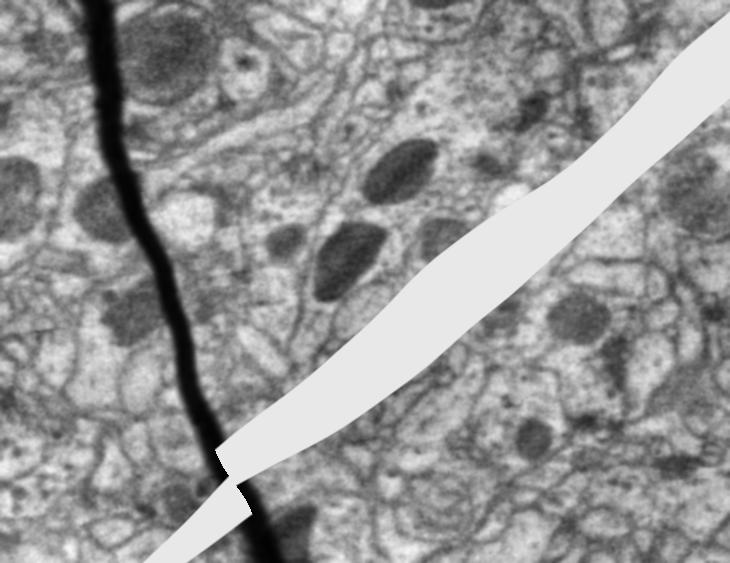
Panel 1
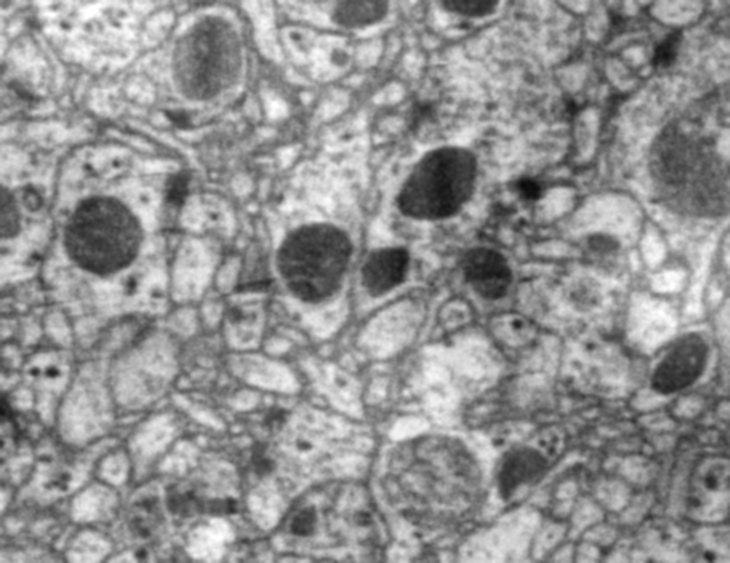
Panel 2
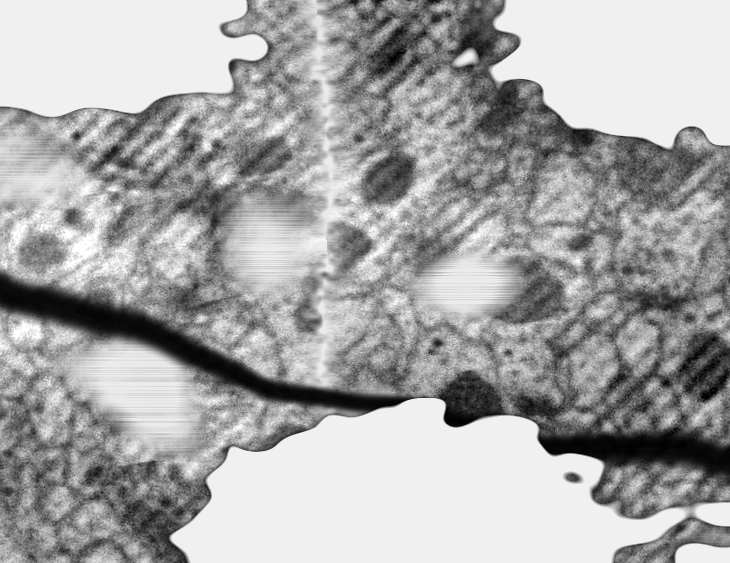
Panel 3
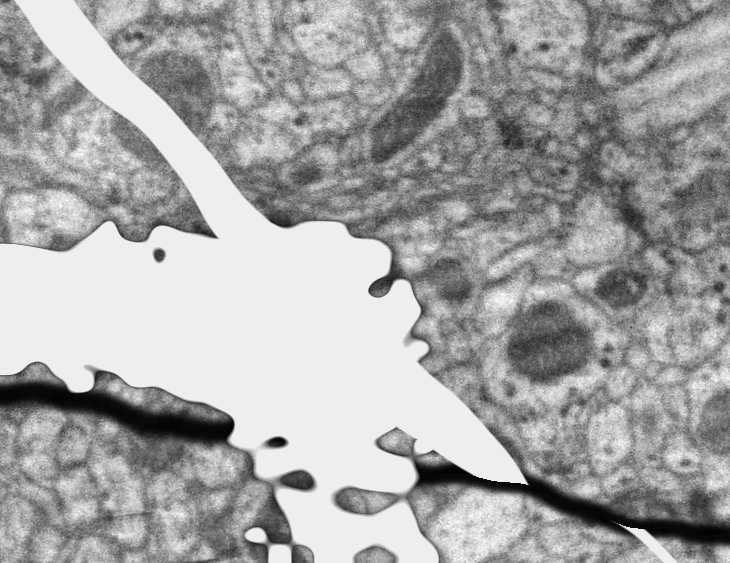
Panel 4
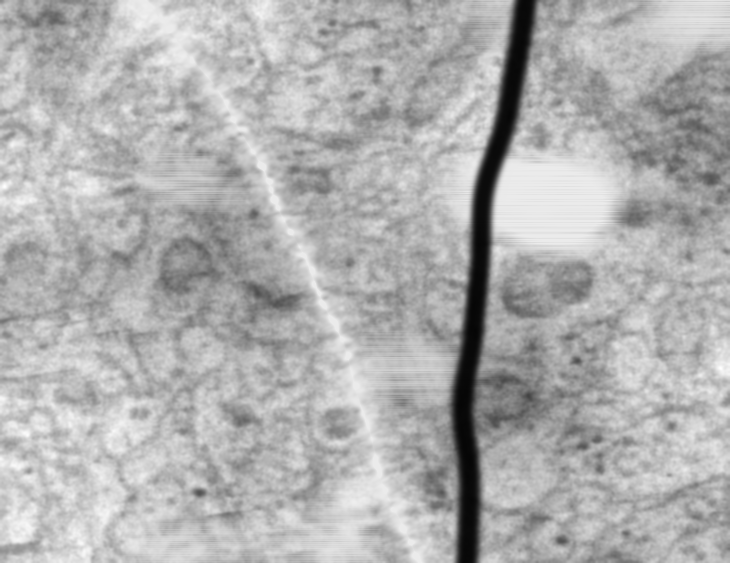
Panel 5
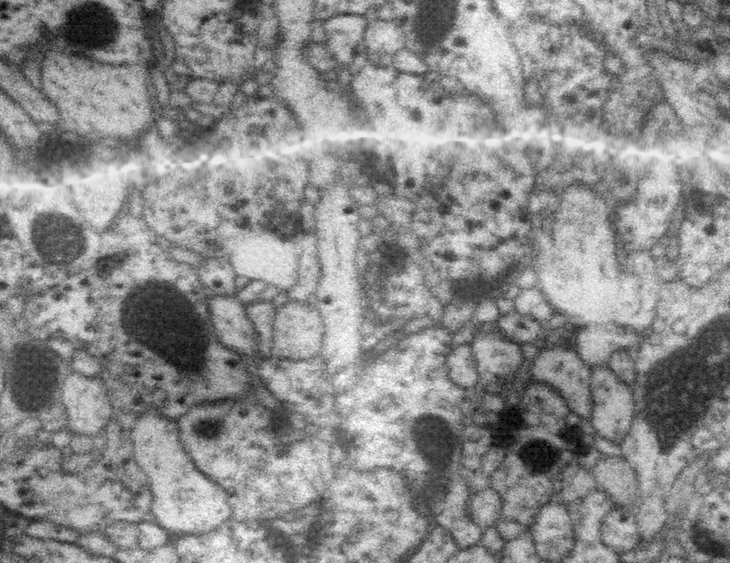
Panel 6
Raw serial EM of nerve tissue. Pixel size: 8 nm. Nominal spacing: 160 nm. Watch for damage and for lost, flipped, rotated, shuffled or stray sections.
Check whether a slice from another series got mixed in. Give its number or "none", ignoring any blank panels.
none

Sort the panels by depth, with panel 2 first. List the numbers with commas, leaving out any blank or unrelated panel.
2, 1, 3, 4, 5, 6

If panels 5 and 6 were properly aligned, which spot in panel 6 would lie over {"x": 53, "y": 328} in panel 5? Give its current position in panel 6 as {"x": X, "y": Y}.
{"x": 690, "y": 321}

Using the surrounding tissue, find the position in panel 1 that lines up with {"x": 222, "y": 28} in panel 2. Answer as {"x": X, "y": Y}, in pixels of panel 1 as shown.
{"x": 192, "y": 19}

